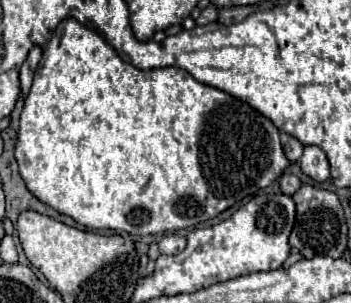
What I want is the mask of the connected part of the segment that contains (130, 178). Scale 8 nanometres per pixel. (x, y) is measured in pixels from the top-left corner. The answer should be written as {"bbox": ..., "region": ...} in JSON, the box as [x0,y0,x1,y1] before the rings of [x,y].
{"bbox":[16,19,290,235],"region":[[[66,19],[58,25],[54,31],[50,43],[46,45],[40,65],[34,73],[34,83],[30,89],[30,95],[24,101],[24,111],[20,115],[20,141],[16,143],[16,161],[22,173],[22,179],[26,181],[26,187],[34,197],[38,197],[42,203],[50,205],[58,213],[70,215],[74,221],[88,229],[114,229],[114,231],[126,231],[132,235],[154,235],[154,233],[172,233],[178,229],[194,227],[198,223],[204,223],[208,219],[214,219],[222,211],[230,209],[238,201],[256,195],[260,189],[266,189],[272,185],[282,171],[290,165],[278,137],[278,129],[270,119],[260,115],[248,103],[242,103],[240,99],[234,99],[232,95],[204,85],[196,81],[188,71],[178,67],[164,67],[164,69],[150,69],[142,71],[134,65],[122,61],[116,51],[104,41],[102,35],[96,31],[80,25],[76,19]]]}

